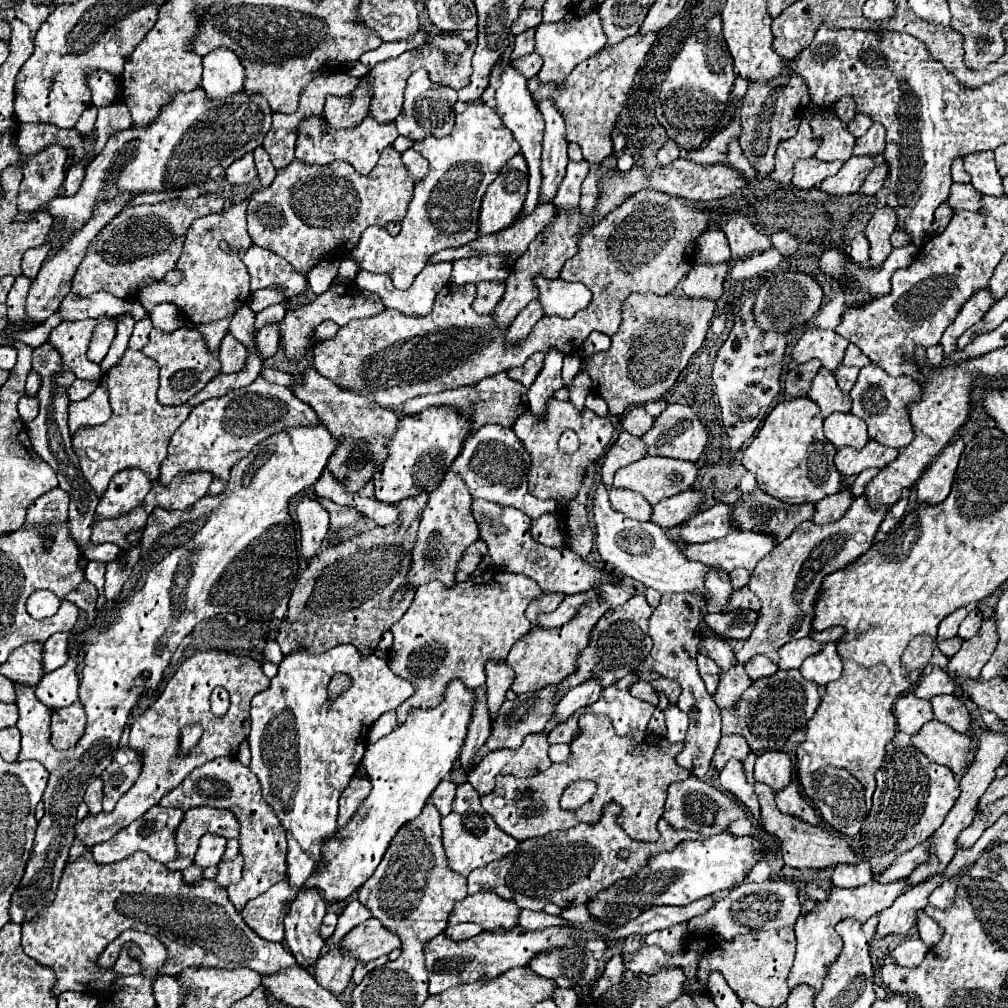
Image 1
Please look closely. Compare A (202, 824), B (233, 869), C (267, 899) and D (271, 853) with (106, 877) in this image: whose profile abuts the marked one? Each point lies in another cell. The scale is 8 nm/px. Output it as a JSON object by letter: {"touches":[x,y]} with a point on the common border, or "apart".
{"A":{"touches":[170,869]},"B":{"touches":[219,884]},"C":{"touches":[256,932]},"D":{"touches":[231,901]}}

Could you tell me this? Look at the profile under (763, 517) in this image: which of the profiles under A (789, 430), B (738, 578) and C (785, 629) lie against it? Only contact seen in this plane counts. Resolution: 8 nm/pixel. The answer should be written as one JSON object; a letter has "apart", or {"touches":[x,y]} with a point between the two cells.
{"A":{"touches":[784,501]},"B":"apart","C":{"touches":[794,530]}}

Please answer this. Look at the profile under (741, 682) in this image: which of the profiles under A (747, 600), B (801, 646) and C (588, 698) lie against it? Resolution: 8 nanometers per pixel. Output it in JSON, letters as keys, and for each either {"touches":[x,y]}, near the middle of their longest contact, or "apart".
{"A":"apart","B":"apart","C":"apart"}

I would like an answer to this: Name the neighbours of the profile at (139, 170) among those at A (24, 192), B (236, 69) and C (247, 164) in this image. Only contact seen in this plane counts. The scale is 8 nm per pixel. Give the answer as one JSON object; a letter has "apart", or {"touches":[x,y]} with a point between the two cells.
{"A":{"touches":[49,202]},"B":{"touches":[219,98]},"C":{"touches":[233,161]}}

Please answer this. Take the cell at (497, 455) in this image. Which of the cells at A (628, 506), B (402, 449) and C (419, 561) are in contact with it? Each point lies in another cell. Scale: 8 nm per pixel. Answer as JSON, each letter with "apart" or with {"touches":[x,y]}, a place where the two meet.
{"A":"apart","B":{"touches":[459,451]},"C":{"touches":[463,482]}}

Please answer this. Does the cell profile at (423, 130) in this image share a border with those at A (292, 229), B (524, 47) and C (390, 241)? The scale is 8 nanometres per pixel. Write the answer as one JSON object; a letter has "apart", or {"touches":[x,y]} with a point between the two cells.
{"A":{"touches":[396,150]},"B":"apart","C":{"touches":[435,135]}}

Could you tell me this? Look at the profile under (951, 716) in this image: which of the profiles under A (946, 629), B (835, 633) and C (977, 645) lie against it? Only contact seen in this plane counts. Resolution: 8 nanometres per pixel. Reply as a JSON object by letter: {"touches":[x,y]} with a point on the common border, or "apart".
{"A":"apart","B":"apart","C":"apart"}

